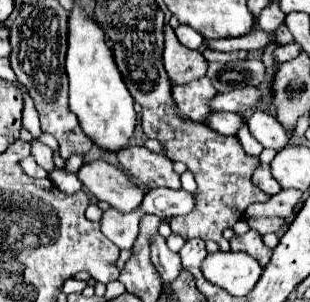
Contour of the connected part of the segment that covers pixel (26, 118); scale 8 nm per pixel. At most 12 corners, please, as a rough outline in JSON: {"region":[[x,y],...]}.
{"region":[[25,97],[23,129],[35,139],[41,135],[39,115],[33,101]]}

